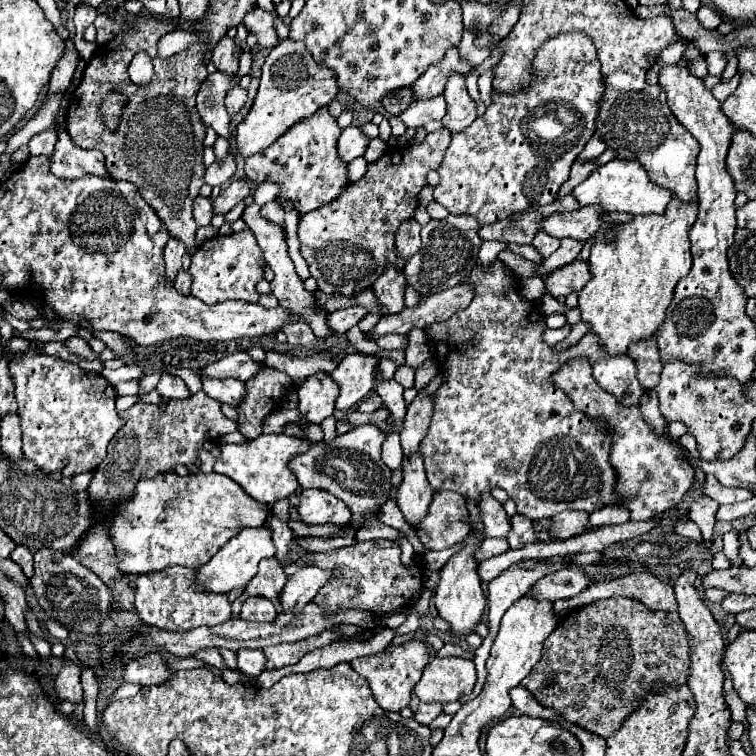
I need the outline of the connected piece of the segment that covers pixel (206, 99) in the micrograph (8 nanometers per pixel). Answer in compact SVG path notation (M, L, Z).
M213 72L205 78L205 82L201 84L199 94L197 94L197 110L201 114L203 124L213 128L219 136L223 136L227 140L231 140L233 134L229 128L231 118L223 106L223 100L225 100L225 92L233 80L235 78L227 78L227 74L223 72Z

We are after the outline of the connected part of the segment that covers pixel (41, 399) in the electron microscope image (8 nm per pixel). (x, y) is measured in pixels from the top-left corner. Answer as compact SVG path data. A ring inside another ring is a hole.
M35 348L17 352L13 362L9 362L9 370L13 372L15 398L19 402L17 412L21 416L25 458L33 460L39 468L45 468L45 472L61 470L65 472L65 476L75 476L97 468L105 458L109 440L115 436L121 424L125 424L125 420L119 418L115 408L115 388L101 374L83 370L77 364L69 364L57 356L43 354Z

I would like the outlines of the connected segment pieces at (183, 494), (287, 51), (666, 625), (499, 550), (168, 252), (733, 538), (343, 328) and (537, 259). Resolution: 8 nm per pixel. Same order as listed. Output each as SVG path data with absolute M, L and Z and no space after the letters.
M165 472L153 478L141 476L135 486L133 496L117 506L117 512L109 518L109 536L117 548L119 570L123 574L145 574L153 570L163 570L167 566L187 566L199 568L207 564L235 534L245 526L261 526L267 520L269 508L265 504L257 504L257 500L249 500L245 490L229 480L229 476L221 474L187 474L177 476L175 472Z
M281 40L281 44L269 52L263 64L261 86L251 112L237 126L235 140L241 156L247 158L255 152L269 148L293 124L313 116L317 108L331 104L337 92L339 92L337 74L331 68L317 64L309 54L309 50L305 50L305 44L293 40Z
M607 598L573 610L559 620L559 626L543 642L541 660L523 678L523 686L539 704L555 710L565 720L585 728L601 738L613 736L623 720L645 700L647 694L663 686L681 686L687 682L689 640L681 628L677 612L653 612L633 598Z
M485 538L485 540L479 544L475 556L477 556L479 562L483 562L483 560L487 560L487 558L491 558L491 556L497 556L497 554L503 554L503 552L507 552L507 550L509 550L509 544L507 544L505 538Z
M169 238L167 246L165 246L165 266L167 266L167 276L173 280L175 272L181 270L181 256L185 252L185 244L181 244L181 240L173 240Z
M735 530L727 532L727 534L723 536L723 542L725 542L723 552L725 552L725 556L729 558L731 566L741 566L741 564L743 564L743 558L739 556L739 536L737 536L737 532L735 532Z
M349 306L349 308L343 308L343 310L335 310L329 314L329 326L339 332L339 334L345 334L349 328L357 326L361 318L365 318L367 310L363 306Z
M509 244L507 248L509 248L511 252L515 252L515 254L523 256L523 258L527 258L527 260L535 262L535 264L541 264L541 262L543 262L543 258L535 252L535 248L533 248L533 246L517 246L517 244Z

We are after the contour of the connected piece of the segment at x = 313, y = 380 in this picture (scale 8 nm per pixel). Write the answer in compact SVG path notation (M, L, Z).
M319 372L297 388L297 410L307 422L321 424L327 416L333 416L333 396L337 396L333 380L329 380L329 374Z

